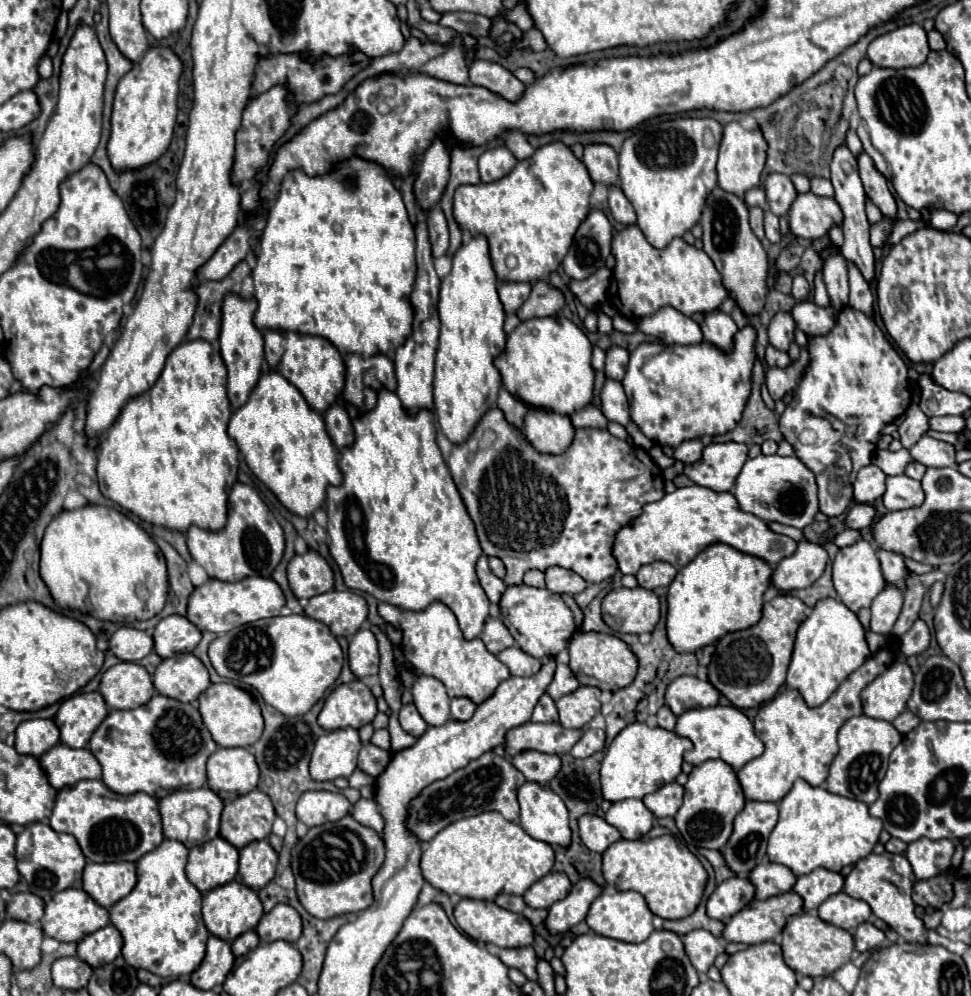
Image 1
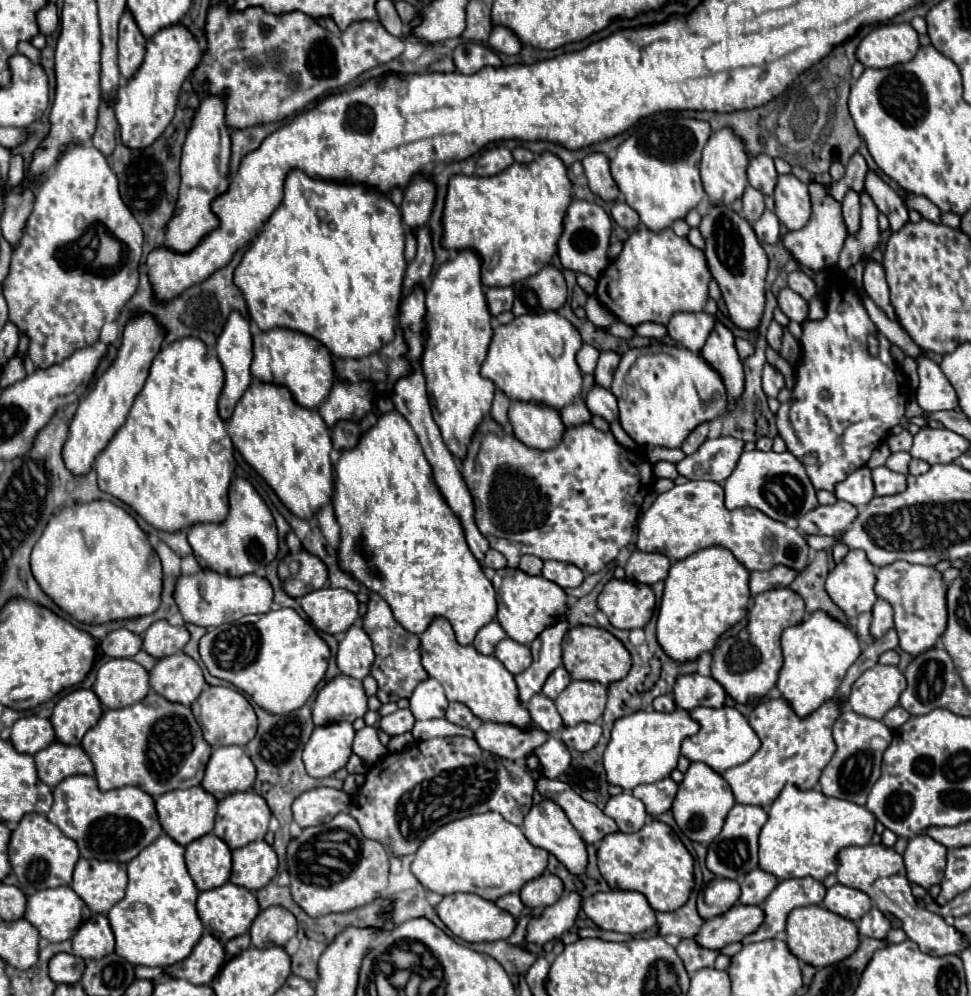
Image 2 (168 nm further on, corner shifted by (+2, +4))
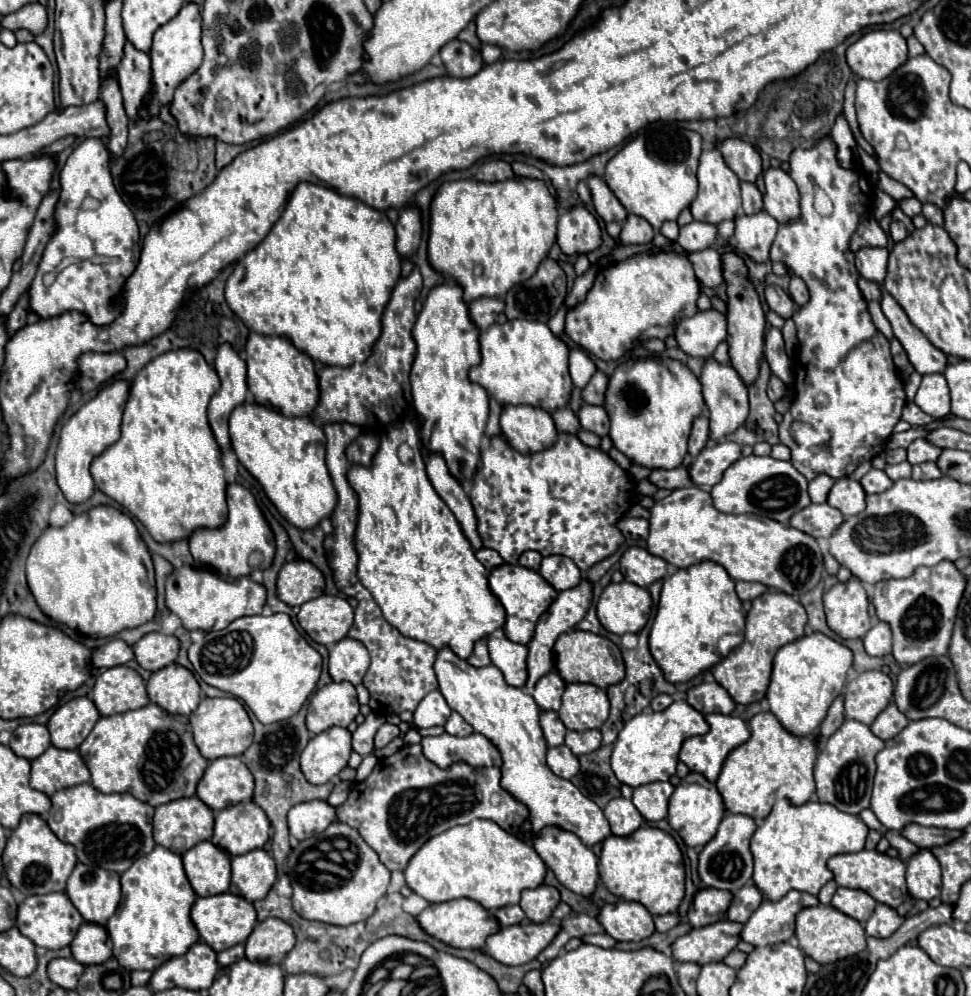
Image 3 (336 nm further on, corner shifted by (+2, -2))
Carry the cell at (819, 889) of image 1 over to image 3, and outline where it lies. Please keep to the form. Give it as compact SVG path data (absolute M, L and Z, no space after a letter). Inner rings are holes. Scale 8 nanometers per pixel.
M790 890L784 898L772 902L772 900L764 900L758 910L750 916L750 920L744 924L742 930L742 940L752 944L752 946L766 946L766 944L778 944L778 942L788 942L794 936L794 916L806 908L806 906L818 906L818 898L808 894L808 892L798 892L798 890Z

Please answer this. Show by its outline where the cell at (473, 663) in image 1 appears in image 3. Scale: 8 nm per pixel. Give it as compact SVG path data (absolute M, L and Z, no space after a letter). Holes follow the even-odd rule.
M448 646L438 650L434 672L438 678L438 688L448 706L456 710L476 732L494 742L502 752L502 788L528 806L534 830L558 824L560 828L574 832L586 846L600 844L612 834L602 810L592 800L582 796L582 792L578 792L570 780L550 772L544 760L548 746L538 724L540 708L530 694L522 692L522 688L506 684L496 666L490 664L474 668L466 660L458 658Z

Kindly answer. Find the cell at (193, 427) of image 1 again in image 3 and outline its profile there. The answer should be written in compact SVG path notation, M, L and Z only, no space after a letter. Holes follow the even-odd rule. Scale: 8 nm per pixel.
M182 348L154 358L132 382L124 408L122 436L90 466L96 486L136 516L156 542L184 540L196 528L220 528L226 522L226 478L222 450L208 424L208 402L218 392L220 378L198 350Z

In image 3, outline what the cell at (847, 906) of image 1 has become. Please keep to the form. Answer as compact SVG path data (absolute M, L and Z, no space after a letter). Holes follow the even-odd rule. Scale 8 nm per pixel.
M838 888L830 906L834 906L836 910L840 910L842 914L858 920L860 924L864 924L870 914L874 912L876 908L876 900L862 892L862 890L850 890L850 888Z

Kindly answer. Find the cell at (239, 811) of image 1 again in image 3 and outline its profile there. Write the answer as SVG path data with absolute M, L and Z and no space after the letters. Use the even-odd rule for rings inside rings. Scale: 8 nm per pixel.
M252 800L224 808L216 816L212 844L226 850L230 856L246 854L262 848L268 842L270 822L266 812Z

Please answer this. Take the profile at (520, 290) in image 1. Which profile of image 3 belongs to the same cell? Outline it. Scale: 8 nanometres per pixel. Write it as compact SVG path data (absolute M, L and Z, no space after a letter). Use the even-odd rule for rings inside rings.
M478 298L478 300L472 300L468 306L470 306L470 316L480 332L490 328L496 316L504 312L504 302L498 298Z

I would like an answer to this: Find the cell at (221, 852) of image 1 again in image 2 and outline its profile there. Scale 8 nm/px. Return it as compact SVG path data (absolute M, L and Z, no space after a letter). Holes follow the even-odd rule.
M214 834L186 846L186 866L200 892L218 888L230 878L230 848Z

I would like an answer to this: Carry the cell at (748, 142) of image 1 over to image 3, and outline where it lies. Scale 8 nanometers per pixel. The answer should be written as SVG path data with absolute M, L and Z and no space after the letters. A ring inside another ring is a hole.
M718 148L704 150L700 156L700 166L698 166L698 196L690 204L694 220L710 222L710 224L720 224L722 220L736 218L740 212L740 180L738 176L726 166L722 154Z

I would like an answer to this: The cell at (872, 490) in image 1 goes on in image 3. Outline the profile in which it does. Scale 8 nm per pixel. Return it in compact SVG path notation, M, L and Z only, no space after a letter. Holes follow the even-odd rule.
M840 478L834 482L828 494L828 504L838 508L844 516L854 516L866 508L866 492L860 482L852 478Z

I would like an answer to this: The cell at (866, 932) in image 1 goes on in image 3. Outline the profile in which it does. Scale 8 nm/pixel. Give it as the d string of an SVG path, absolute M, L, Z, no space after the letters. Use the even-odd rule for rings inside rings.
M878 904L870 920L864 924L864 930L868 936L874 936L874 938L888 938L900 928L902 922L904 918L900 918L894 908Z

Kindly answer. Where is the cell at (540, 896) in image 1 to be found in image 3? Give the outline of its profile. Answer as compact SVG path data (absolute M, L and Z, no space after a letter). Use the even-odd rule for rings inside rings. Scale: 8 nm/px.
M538 886L522 892L520 906L532 922L546 922L560 902L560 894L554 886Z

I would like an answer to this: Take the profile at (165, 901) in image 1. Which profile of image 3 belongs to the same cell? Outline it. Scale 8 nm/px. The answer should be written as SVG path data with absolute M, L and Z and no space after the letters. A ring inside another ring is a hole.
M156 846L150 854L138 858L120 878L122 882L122 906L120 910L108 920L106 930L112 938L114 944L114 956L116 960L130 970L156 970L166 958L174 958L174 956L184 956L188 952L188 948L192 944L198 942L198 930L192 924L190 918L190 910L192 904L196 900L196 892L192 890L186 874L184 874L184 866L182 866L182 858L174 852L170 852L168 848Z

